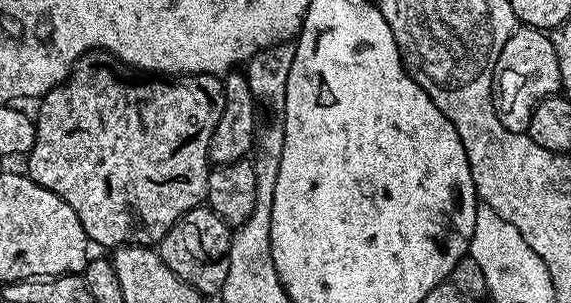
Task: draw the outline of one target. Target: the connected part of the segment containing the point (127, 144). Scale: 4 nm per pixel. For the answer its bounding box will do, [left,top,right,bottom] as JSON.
[25,50,225,247]

